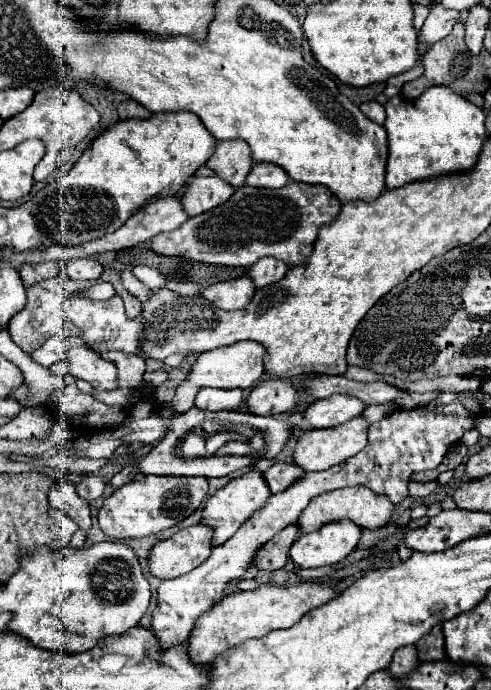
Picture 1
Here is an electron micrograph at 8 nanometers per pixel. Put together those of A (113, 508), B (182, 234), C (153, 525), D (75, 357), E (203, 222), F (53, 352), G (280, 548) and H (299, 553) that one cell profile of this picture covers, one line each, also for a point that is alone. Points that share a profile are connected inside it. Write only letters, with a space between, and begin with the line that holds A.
A C
B E
D
F
G
H

